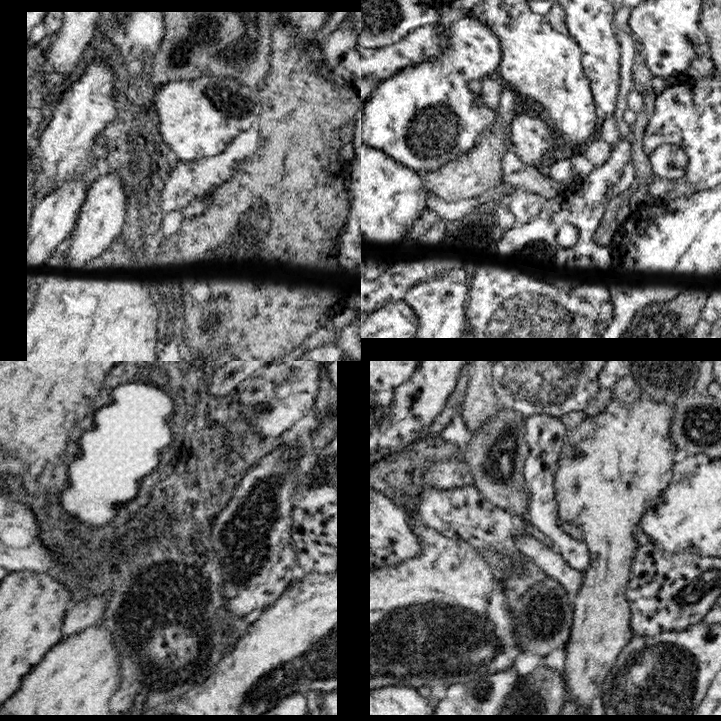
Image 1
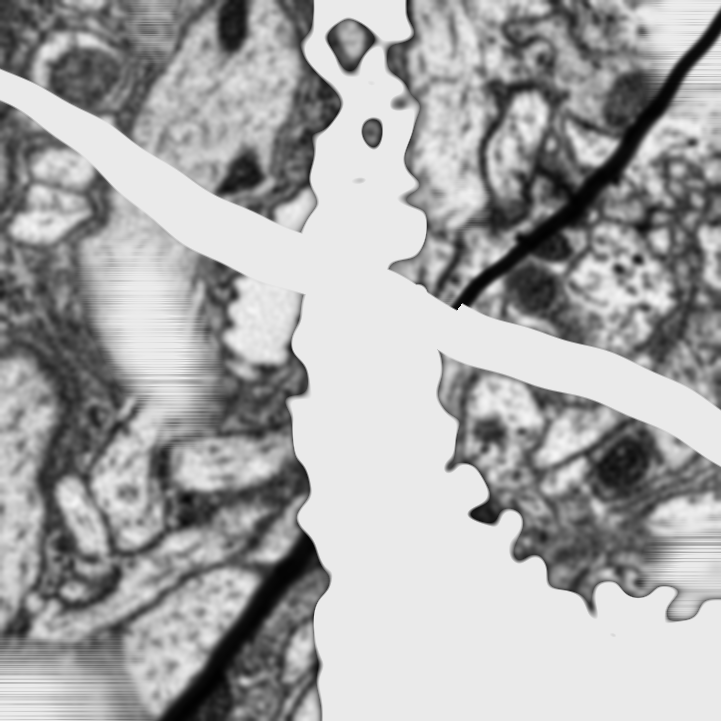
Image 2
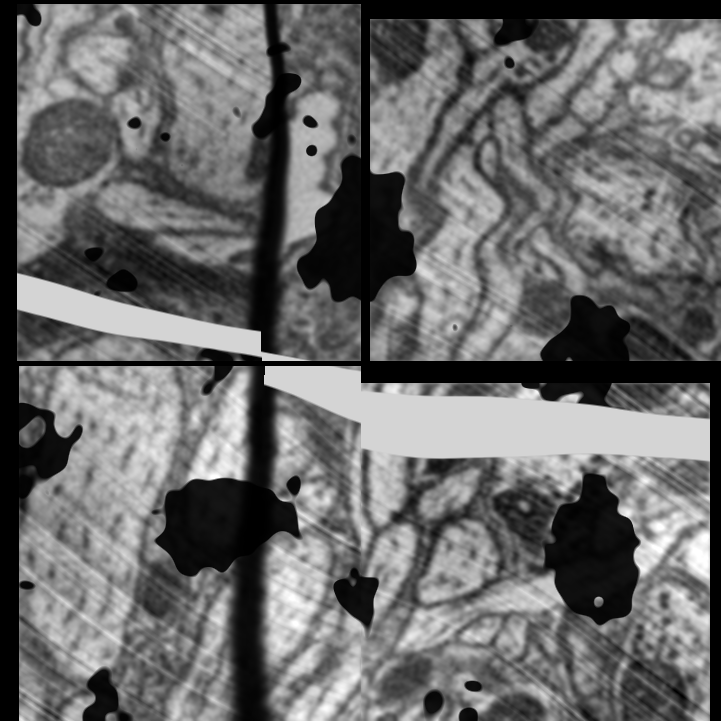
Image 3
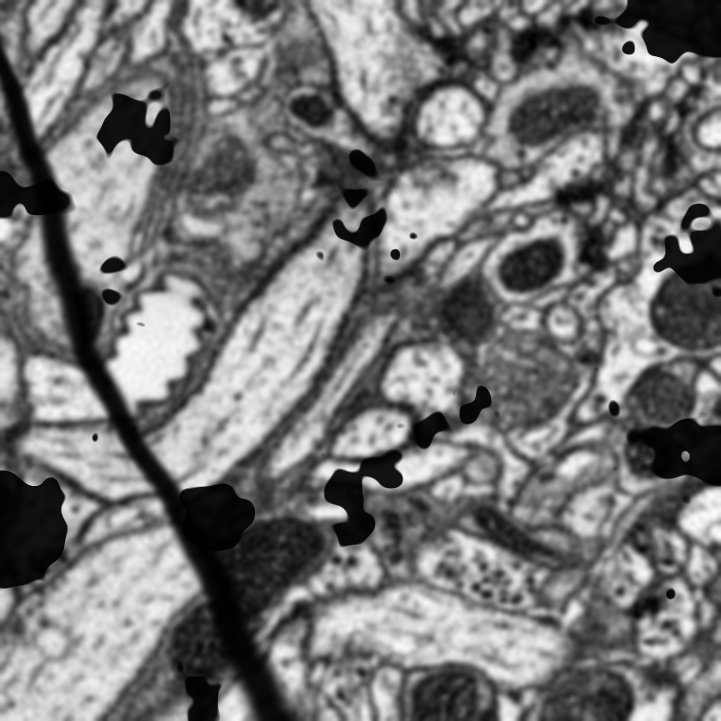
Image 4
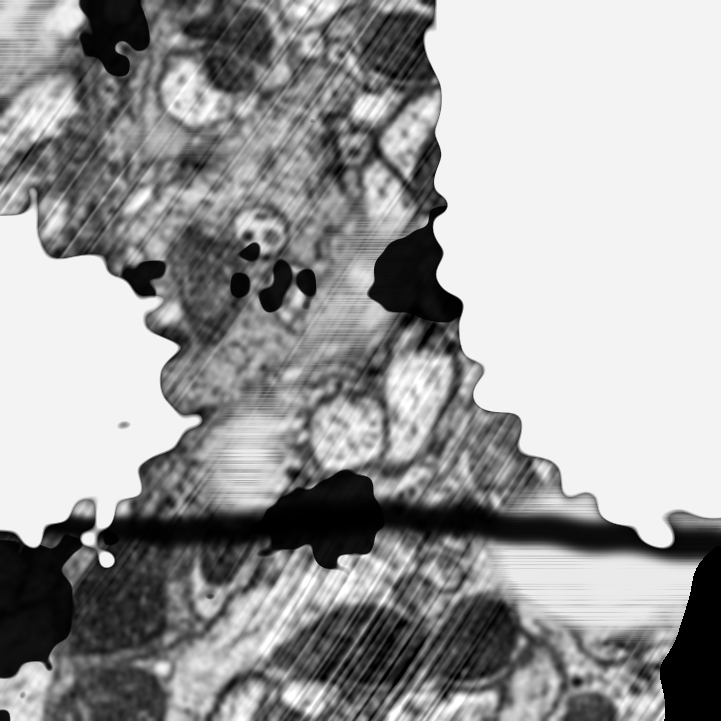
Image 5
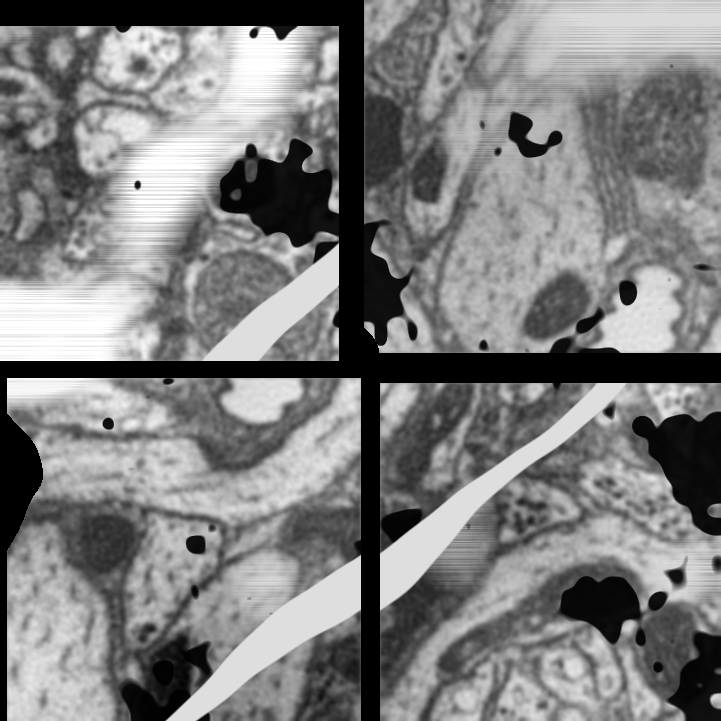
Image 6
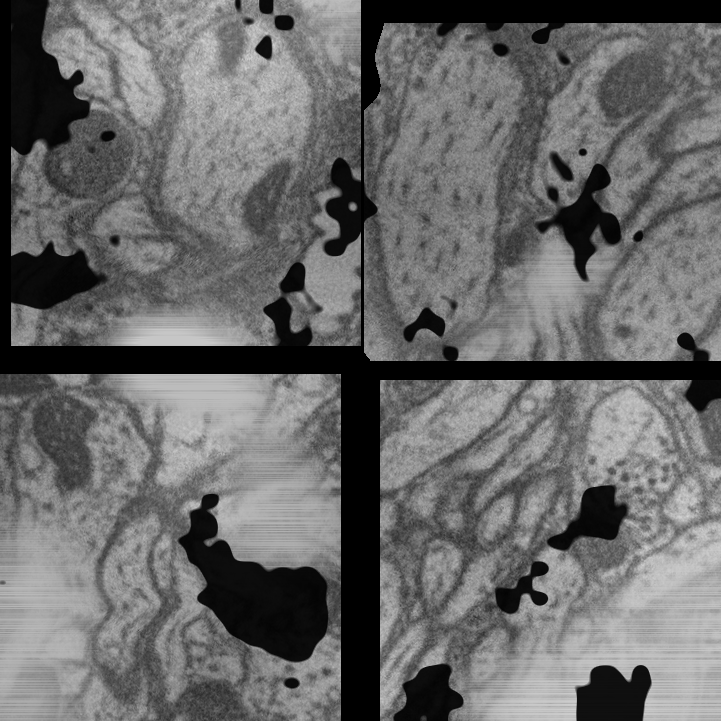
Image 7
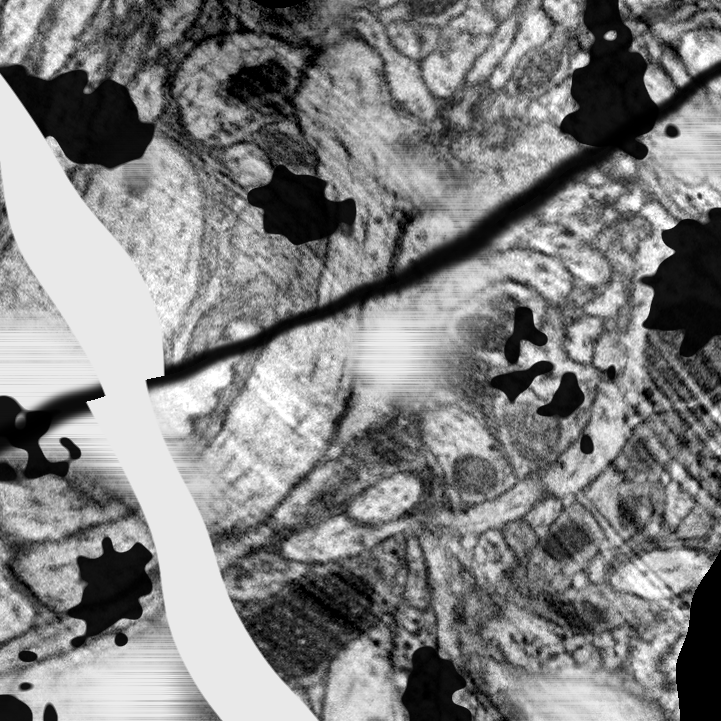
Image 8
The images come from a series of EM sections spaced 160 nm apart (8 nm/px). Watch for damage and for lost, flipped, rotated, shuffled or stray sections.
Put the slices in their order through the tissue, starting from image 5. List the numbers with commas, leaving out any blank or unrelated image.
5, 1, 6, 4, 8, 2, 7, 3

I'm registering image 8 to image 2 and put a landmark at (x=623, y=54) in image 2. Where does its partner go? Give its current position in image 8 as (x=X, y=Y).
(x=542, y=166)

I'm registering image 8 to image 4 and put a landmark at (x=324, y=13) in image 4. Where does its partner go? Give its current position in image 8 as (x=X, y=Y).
(x=305, y=112)

